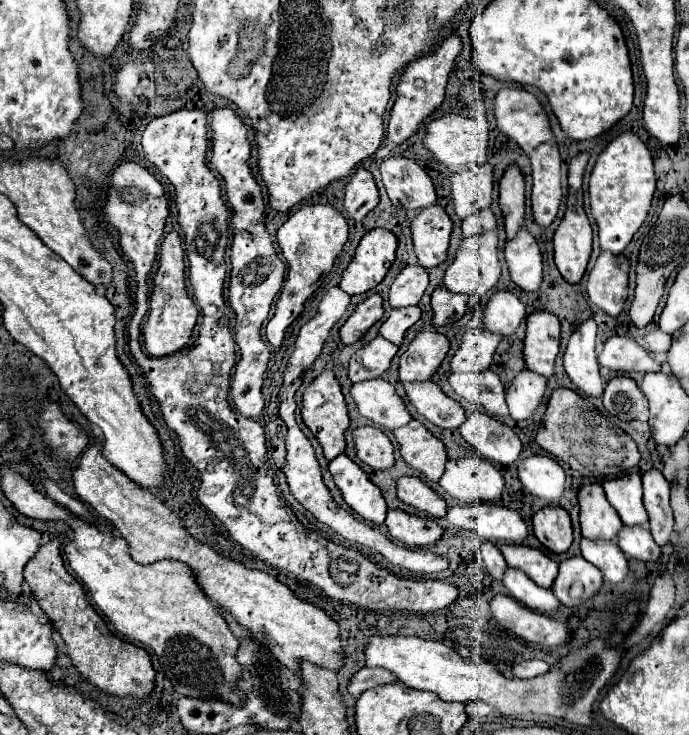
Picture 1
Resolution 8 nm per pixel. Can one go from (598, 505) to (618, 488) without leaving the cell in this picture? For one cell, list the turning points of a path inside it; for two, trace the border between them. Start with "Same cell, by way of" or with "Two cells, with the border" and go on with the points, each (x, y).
Two cells, with the border (602, 482), (606, 498), (608, 499), (608, 502), (616, 509), (617, 515), (620, 515), (623, 525)

